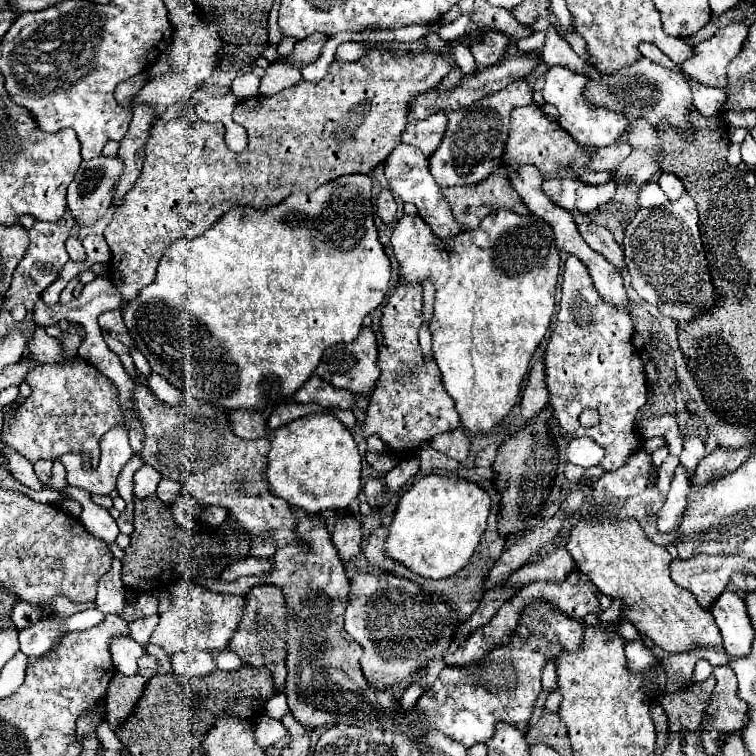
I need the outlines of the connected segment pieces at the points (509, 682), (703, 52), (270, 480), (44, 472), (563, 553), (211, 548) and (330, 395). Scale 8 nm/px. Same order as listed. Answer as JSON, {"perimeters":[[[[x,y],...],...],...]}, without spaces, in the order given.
{"perimeters":[[[[539,604],[524,611],[509,644],[493,648],[475,664],[445,666],[439,678],[419,698],[413,710],[417,714],[417,720],[425,726],[445,732],[455,742],[461,742],[467,748],[477,742],[491,740],[497,722],[525,726],[541,692],[543,666],[549,660],[557,660],[562,650],[579,650],[585,632],[583,622],[563,616],[549,604]]],[[[731,22],[717,30],[717,34],[703,44],[695,46],[695,56],[689,58],[681,70],[703,86],[721,88],[727,92],[727,64],[739,54],[747,38],[747,26],[743,22]]],[[[309,414],[273,432],[265,480],[269,492],[307,514],[347,508],[361,488],[361,456],[349,430],[331,414]]],[[[39,460],[39,462],[35,462],[35,474],[37,474],[37,478],[43,482],[43,484],[47,484],[49,482],[49,478],[51,478],[51,468],[53,468],[53,462],[51,460]]],[[[557,546],[549,554],[545,554],[539,562],[533,562],[533,564],[527,564],[527,566],[515,570],[509,576],[505,586],[519,592],[523,586],[527,586],[527,584],[531,584],[535,580],[563,582],[575,568],[577,568],[577,564],[571,558],[571,554],[565,548]]],[[[151,494],[149,498],[135,500],[135,520],[133,520],[133,534],[131,534],[131,544],[123,550],[123,570],[121,570],[121,580],[125,588],[133,594],[141,592],[153,592],[153,590],[167,590],[183,580],[197,578],[197,576],[207,576],[215,572],[211,566],[207,566],[205,554],[227,554],[231,560],[241,560],[247,558],[251,540],[243,538],[231,538],[217,534],[215,530],[207,526],[199,526],[193,532],[185,532],[177,520],[173,518],[173,508],[163,504],[157,494]]],[[[313,374],[307,384],[303,384],[301,390],[295,392],[293,396],[293,402],[297,404],[321,404],[325,408],[341,408],[341,410],[347,410],[353,406],[353,394],[349,390],[339,390],[339,388],[333,388],[331,384],[327,384],[325,380],[321,380],[317,374]]]]}

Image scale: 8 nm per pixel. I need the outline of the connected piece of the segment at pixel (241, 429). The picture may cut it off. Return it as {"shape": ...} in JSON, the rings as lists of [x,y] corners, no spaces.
{"shape":[[[235,410],[229,414],[229,420],[233,432],[245,440],[267,436],[267,420],[255,410]]]}

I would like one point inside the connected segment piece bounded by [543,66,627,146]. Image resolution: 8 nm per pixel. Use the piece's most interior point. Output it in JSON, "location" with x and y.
{"location":[595,126]}

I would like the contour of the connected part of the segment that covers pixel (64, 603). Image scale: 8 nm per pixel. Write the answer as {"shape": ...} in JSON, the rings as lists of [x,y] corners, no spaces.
{"shape":[[[62,595],[55,596],[52,602],[52,608],[62,618],[68,618],[73,614],[93,608],[95,604],[93,602],[76,604],[70,602],[66,597]]]}

